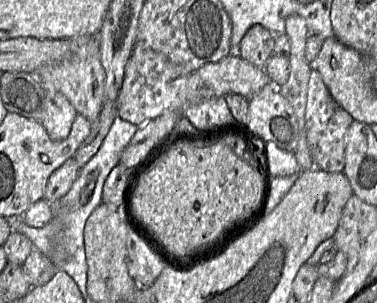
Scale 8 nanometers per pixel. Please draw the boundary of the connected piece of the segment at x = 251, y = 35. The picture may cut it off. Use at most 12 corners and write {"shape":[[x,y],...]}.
{"shape":[[252,25],[236,53],[264,68],[274,54],[274,34]]}

